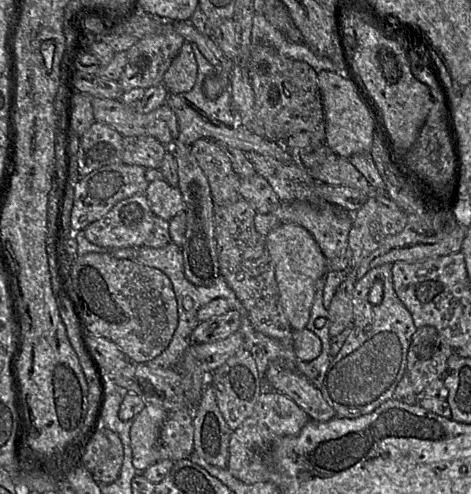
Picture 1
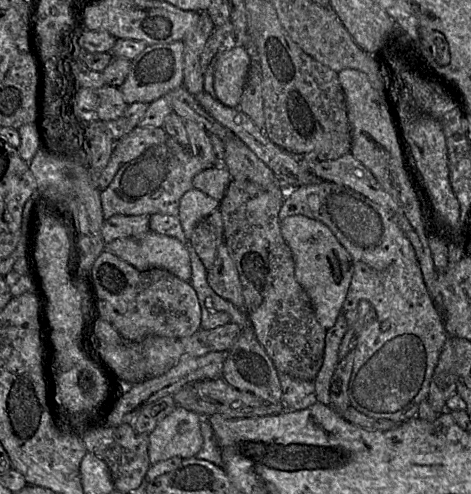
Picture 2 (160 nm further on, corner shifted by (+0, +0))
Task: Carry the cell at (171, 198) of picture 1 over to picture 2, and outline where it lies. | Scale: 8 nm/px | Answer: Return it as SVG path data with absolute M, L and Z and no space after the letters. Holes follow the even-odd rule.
M197 189L187 191L180 199L179 219L185 237L189 239L196 225L219 207L218 200Z

